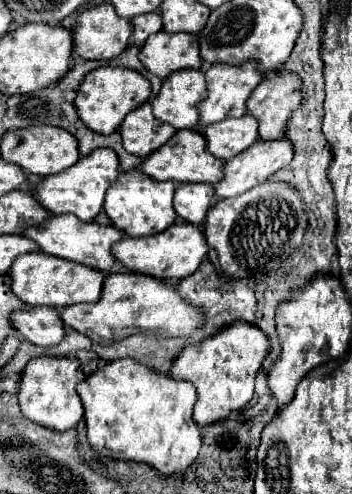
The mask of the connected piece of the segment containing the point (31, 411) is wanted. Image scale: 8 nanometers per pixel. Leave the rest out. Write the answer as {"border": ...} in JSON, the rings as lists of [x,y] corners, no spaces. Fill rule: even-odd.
{"border":[[[37,356],[33,358],[21,376],[19,384],[19,406],[21,412],[51,430],[63,432],[69,428],[75,428],[79,420],[83,420],[83,404],[81,398],[75,392],[75,386],[85,380],[85,374],[81,370],[81,362],[71,356]]]}

